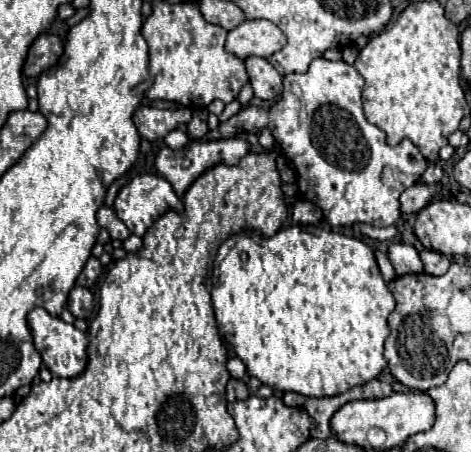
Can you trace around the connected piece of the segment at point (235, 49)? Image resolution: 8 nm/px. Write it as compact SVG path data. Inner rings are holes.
M245 20L227 34L225 50L239 56L269 58L285 46L285 36L269 20Z

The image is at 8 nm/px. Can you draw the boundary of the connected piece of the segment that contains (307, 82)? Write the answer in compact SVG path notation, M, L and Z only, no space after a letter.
M315 58L307 72L289 74L283 78L281 100L273 104L269 110L249 106L239 114L235 114L225 124L219 124L219 128L215 132L209 132L205 140L221 136L233 138L237 128L243 128L247 132L259 132L265 126L269 126L277 144L281 146L281 152L291 162L295 160L299 198L315 202L323 210L323 218L329 222L331 228L351 228L361 222L377 228L391 226L397 224L401 218L399 196L421 178L421 174L427 168L427 160L409 140L401 140L397 146L389 146L385 142L385 132L367 122L361 106L361 94L363 94L363 78L353 66L345 64L343 60L329 62L325 58Z

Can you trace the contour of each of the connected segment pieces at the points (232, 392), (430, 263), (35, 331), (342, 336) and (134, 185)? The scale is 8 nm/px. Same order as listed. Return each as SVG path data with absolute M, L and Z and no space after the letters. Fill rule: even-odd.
M231 378L229 384L227 384L227 400L233 402L233 398L245 398L245 394L249 394L247 386L241 380Z
M421 250L421 262L425 266L425 274L431 274L431 276L443 276L451 264L447 256L431 250Z
M33 308L27 316L27 322L29 322L29 328L31 328L31 336L33 336L33 344L35 348L41 352L41 358L43 358L43 364L55 374L55 376L61 376L61 378L75 378L77 374L81 374L81 370L85 370L85 362L87 362L87 354L85 354L85 348L87 348L87 336L77 330L73 324L67 324L63 322L61 318L57 316L51 316L45 308Z
M289 226L279 230L277 234L273 234L271 238L261 236L257 232L237 232L233 236L229 236L215 258L213 264L213 308L215 308L215 316L217 316L217 324L219 330L223 334L223 338L235 348L237 356L243 360L243 364L247 366L247 372L255 378L259 378L263 384L271 386L277 392L299 392L303 396L335 396L341 394L353 386L361 386L373 378L377 378L377 374L387 366L387 360L383 358L383 342L389 336L389 326L387 326L387 316L393 312L395 308L395 300L391 296L391 292L387 290L385 280L381 278L373 248L369 244L365 244L363 240L355 238L355 236L347 236L347 234L339 234L339 232L327 232L321 228L303 228L303 226ZM241 254L247 254L247 260L241 260Z
M141 174L137 178L133 178L129 184L125 184L117 198L115 198L115 214L125 222L125 226L131 230L131 234L143 236L147 232L147 228L167 210L181 210L181 198L173 192L171 184L157 174Z

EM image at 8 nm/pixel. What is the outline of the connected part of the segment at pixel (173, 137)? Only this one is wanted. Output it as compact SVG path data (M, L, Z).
M171 130L167 136L165 136L165 144L169 146L169 148L173 148L173 150L177 150L177 148L181 148L181 146L185 146L187 144L187 134L185 132L181 132L181 130Z

